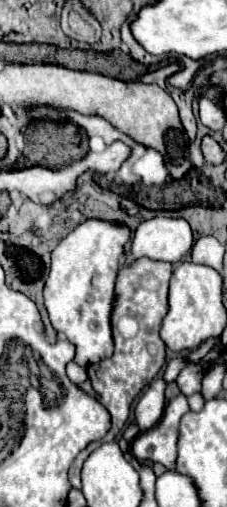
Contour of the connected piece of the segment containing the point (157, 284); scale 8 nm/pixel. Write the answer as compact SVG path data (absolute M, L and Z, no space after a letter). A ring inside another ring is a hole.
M149 257L137 259L137 263L131 263L129 267L123 267L117 277L115 285L115 309L111 315L111 323L115 329L115 353L95 365L87 367L87 375L91 381L93 391L99 395L101 405L111 413L111 429L109 433L93 441L87 449L83 449L77 459L73 461L69 469L69 481L73 487L81 487L81 467L85 459L103 443L109 443L117 437L117 433L123 429L133 399L153 381L153 377L159 373L159 369L165 363L165 343L159 337L159 327L163 317L167 315L167 287L169 287L169 277L171 277L173 265L165 261L153 261ZM123 321L135 323L137 329L131 327L131 331L125 331Z

